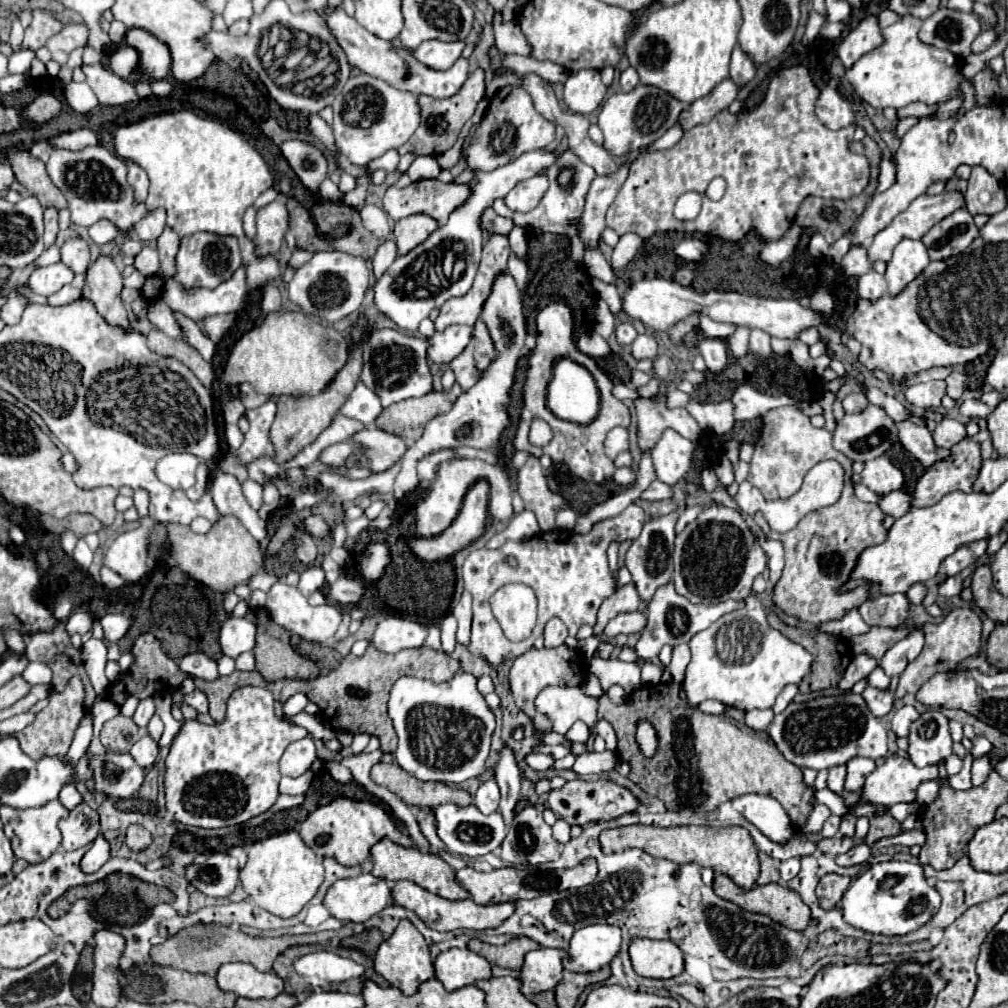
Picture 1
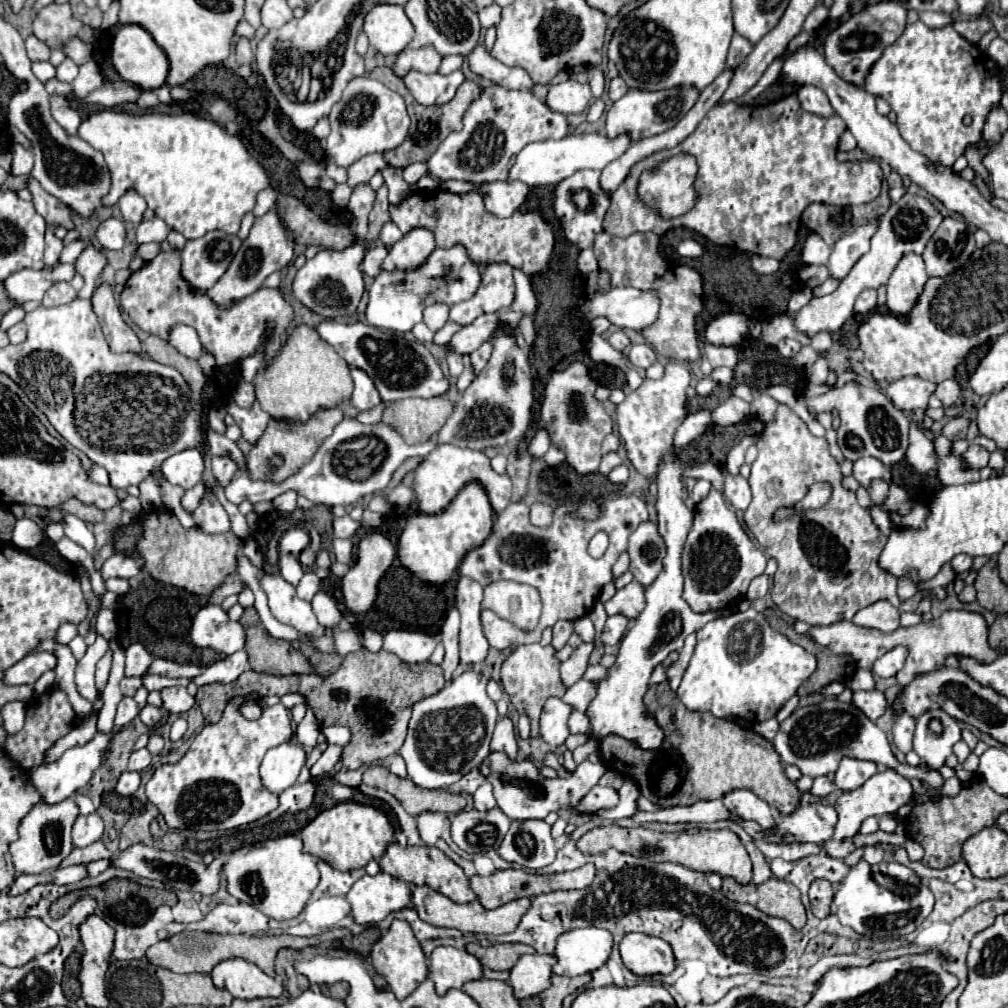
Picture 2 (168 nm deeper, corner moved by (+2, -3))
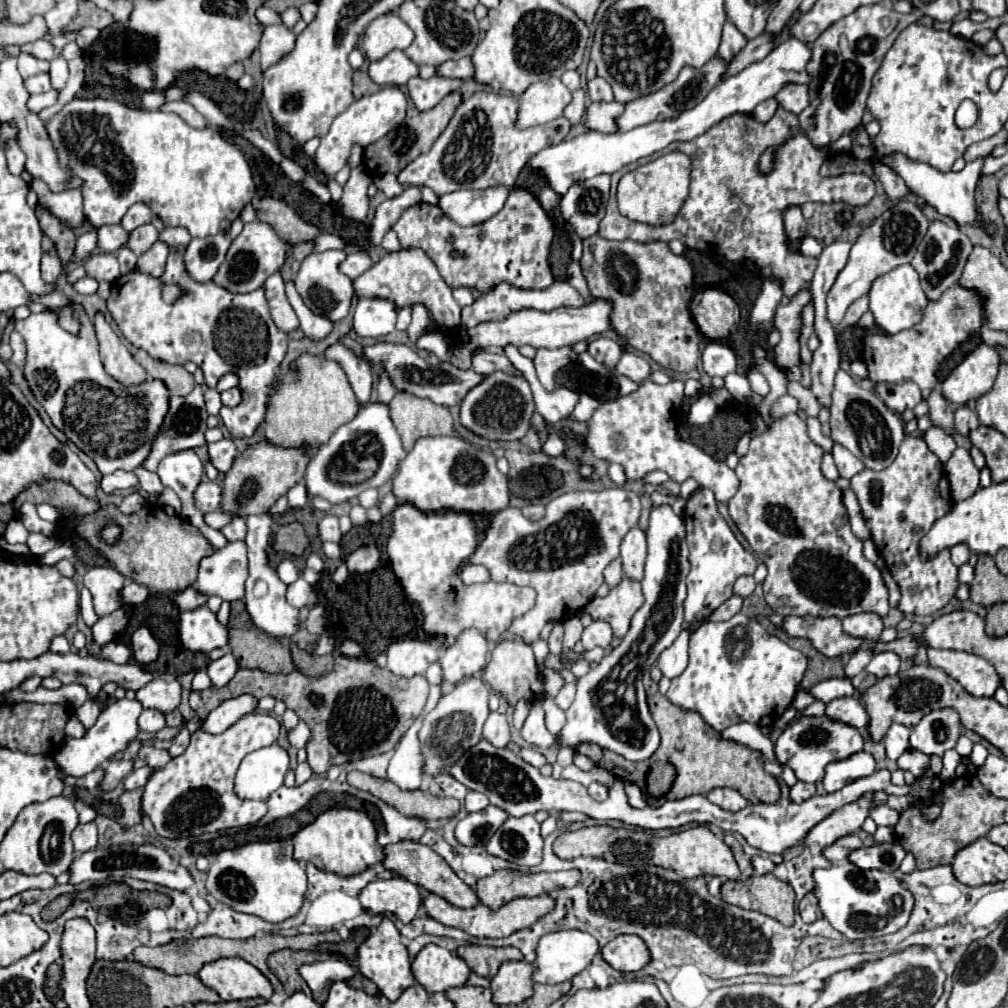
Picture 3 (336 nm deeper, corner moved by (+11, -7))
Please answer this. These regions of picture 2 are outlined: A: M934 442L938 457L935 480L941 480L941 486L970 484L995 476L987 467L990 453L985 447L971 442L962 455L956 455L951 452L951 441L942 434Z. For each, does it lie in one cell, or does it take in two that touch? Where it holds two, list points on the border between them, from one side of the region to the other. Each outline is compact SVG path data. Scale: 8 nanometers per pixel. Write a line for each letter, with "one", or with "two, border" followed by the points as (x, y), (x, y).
A: two, border (961, 455), (960, 458), (968, 468), (977, 470), (986, 467)

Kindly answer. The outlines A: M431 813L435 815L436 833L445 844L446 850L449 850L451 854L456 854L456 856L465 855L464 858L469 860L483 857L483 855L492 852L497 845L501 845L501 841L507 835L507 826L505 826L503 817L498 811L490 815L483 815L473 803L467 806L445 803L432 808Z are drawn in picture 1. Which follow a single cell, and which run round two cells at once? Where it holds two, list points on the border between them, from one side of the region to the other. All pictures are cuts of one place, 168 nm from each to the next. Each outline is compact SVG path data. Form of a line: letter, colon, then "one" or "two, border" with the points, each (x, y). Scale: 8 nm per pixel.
A: one

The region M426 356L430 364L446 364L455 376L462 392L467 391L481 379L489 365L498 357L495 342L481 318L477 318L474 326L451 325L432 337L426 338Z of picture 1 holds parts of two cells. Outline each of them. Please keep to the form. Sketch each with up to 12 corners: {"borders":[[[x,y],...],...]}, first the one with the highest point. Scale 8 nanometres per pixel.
{"borders":[[[481,318],[469,344],[446,364],[462,392],[498,357]],[[473,326],[426,338],[430,364],[447,364],[469,344]]]}

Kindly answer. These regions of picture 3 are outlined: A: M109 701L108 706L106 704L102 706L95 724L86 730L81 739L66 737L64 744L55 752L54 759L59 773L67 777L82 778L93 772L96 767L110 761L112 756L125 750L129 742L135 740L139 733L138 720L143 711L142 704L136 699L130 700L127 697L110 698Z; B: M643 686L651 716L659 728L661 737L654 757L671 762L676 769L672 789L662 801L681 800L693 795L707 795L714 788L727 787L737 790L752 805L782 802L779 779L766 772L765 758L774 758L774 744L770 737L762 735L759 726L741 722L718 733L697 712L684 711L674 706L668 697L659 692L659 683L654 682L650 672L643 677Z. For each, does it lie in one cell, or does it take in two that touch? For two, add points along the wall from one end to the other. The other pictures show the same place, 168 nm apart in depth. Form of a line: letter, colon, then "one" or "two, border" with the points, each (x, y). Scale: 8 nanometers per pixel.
A: one
B: two, border (721, 733), (723, 737), (757, 749), (764, 758)

